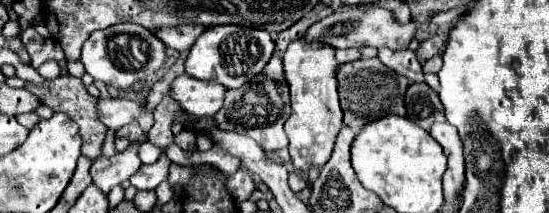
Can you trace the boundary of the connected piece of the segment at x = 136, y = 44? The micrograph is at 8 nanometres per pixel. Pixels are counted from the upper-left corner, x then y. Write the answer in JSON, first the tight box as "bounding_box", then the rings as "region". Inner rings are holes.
{"bounding_box":[81,24,167,90],"region":[[[115,24],[91,34],[91,38],[83,44],[81,62],[87,74],[91,74],[95,80],[119,90],[129,90],[133,84],[145,80],[147,76],[153,76],[165,66],[167,48],[153,32],[139,24]]]}

